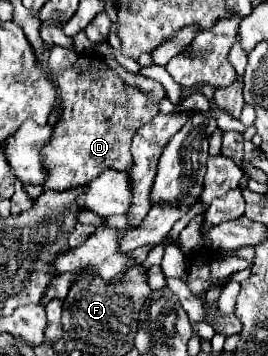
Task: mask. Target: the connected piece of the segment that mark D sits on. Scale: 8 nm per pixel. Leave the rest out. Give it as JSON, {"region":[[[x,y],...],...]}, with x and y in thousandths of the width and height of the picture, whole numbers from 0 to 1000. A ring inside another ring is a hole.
{"region":[[[198,132],[190,143],[183,205],[205,222],[243,301],[198,362],[198,385],[153,419],[153,458],[175,475],[160,537],[250,537],[302,525],[347,508],[347,497],[369,497],[392,475],[489,475],[489,390],[519,357],[593,317],[586,289],[541,272],[519,250],[474,244],[433,199],[377,188],[384,177],[347,149],[295,154],[272,177],[257,177],[257,138]]]}

